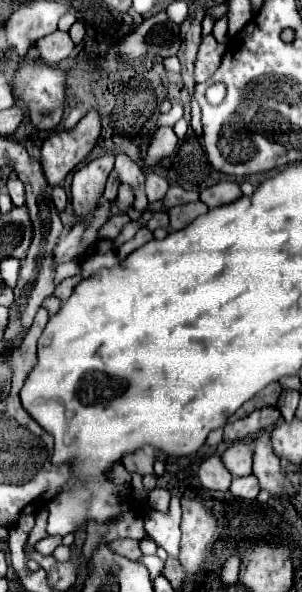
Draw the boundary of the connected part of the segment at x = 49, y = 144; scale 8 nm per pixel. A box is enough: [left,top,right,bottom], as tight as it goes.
[40,112,100,186]

